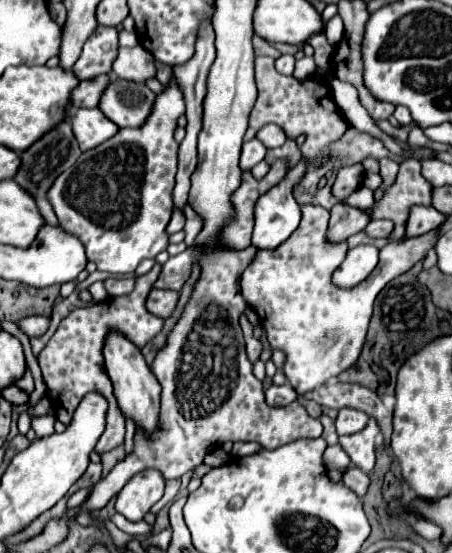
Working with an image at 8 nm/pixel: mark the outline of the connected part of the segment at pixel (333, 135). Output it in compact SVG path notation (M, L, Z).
M257 56L255 58L255 80L259 88L259 98L255 108L251 110L249 116L249 128L245 132L245 140L255 138L255 134L265 126L265 124L277 124L281 126L289 138L297 138L299 134L305 134L305 160L313 166L323 166L331 162L331 144L337 142L349 128L349 122L341 114L339 106L333 102L325 102L319 98L323 84L323 76L311 76L307 80L297 80L295 76L283 76L275 70L273 58L267 56Z

